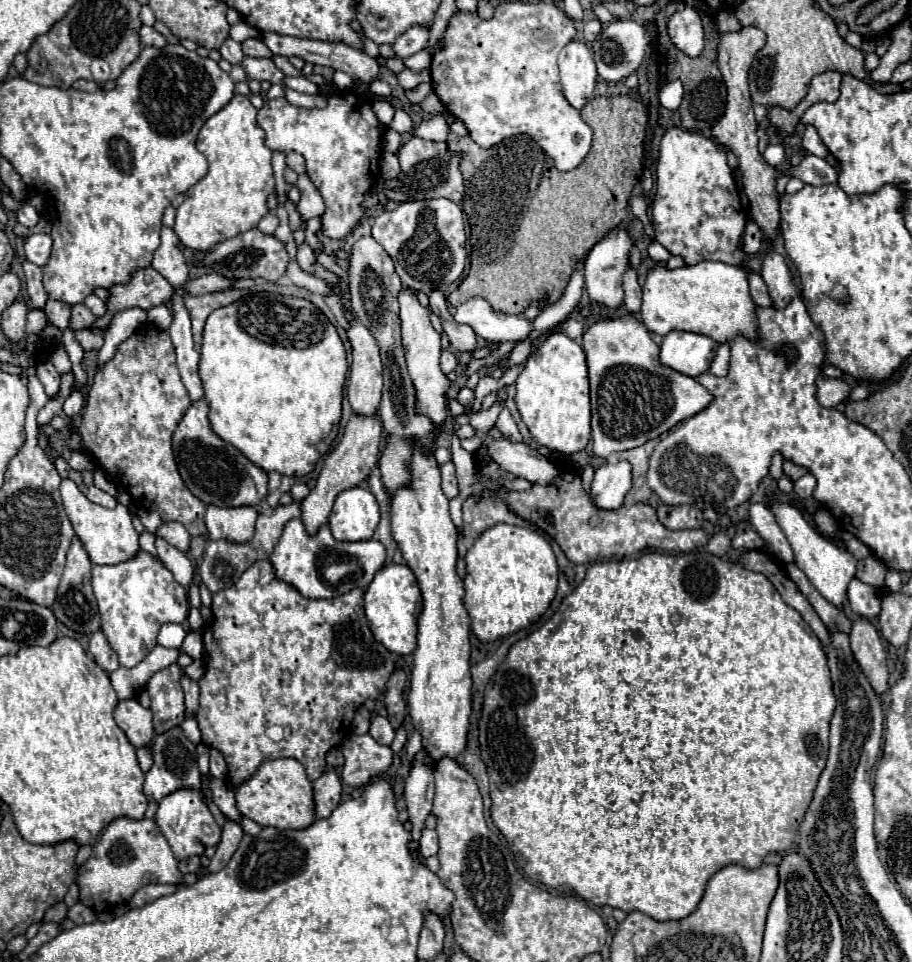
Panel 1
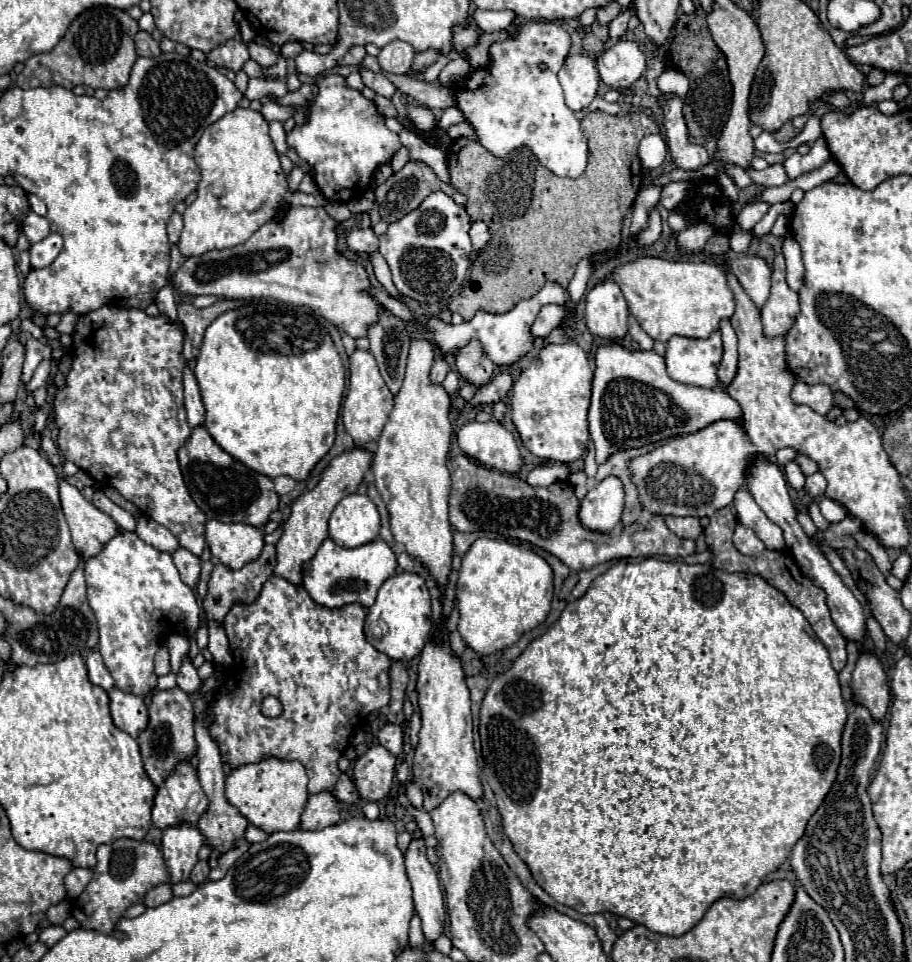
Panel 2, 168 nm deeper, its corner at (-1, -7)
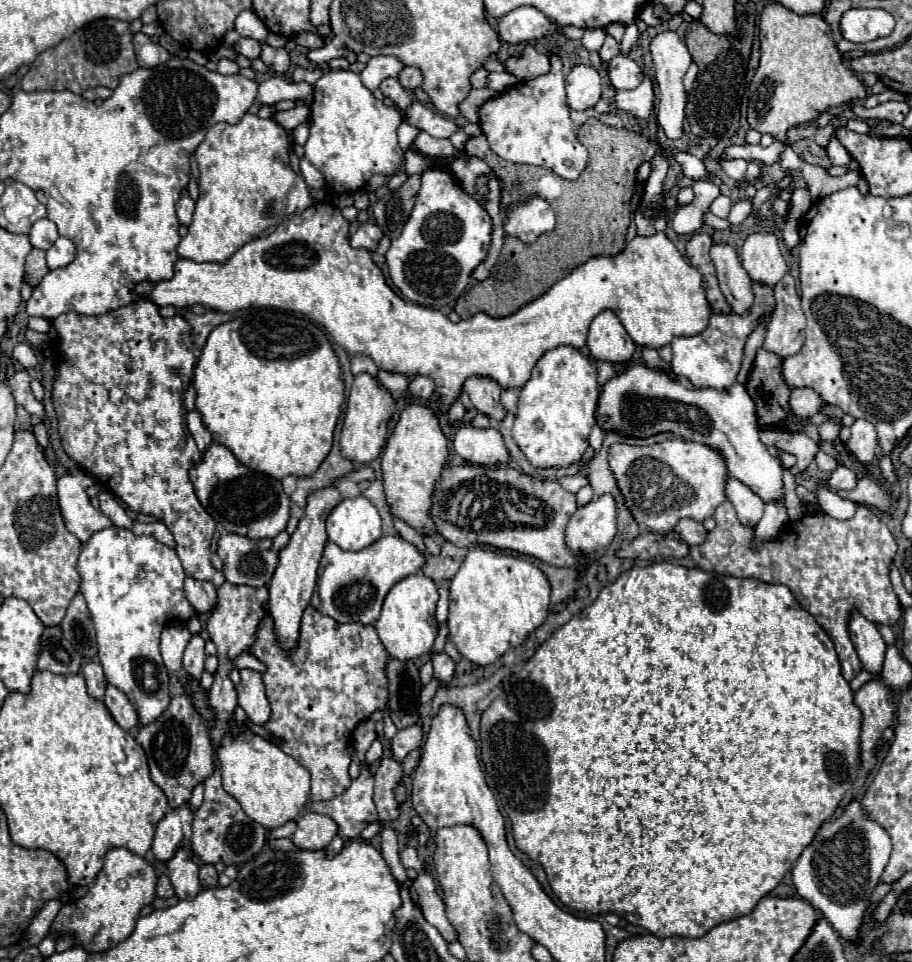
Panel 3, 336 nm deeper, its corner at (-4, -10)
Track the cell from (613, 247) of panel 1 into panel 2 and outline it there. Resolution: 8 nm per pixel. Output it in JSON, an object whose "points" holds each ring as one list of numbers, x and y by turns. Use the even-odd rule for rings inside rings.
{"points":[[605,277,597,281,585,297,585,321,593,335,605,339,621,339,627,333,627,301,619,285]]}

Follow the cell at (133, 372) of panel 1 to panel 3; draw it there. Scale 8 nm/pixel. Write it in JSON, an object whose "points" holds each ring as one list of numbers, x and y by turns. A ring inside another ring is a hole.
{"points":[[142,298,100,316,68,312,54,318,52,328,58,328,56,346,60,352,52,400,64,452,82,470,90,472,100,486,116,494,132,512,160,518,176,540,174,550,186,576,214,582,220,588,224,584,224,574,210,564,210,542,216,522,198,502,188,476,188,470,202,460,202,452,198,450,194,438,184,430,184,418,188,414,184,408,184,394,192,382,196,364,190,324,180,314,174,318,162,318,158,306],[114,388,122,390,122,402,112,402,110,392],[158,424,166,430,166,436,162,438,154,436,154,428]]}

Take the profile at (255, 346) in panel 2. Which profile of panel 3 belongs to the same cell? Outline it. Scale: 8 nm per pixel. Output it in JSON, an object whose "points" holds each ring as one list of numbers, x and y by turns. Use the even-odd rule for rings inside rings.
{"points":[[260,308,254,310,254,314,244,316,244,318,234,318,230,322,220,324,218,328,214,328,214,332,210,332,208,342,202,350,202,356,198,358,198,364,194,368,194,380,192,380,194,388,196,388,196,410,202,416,202,424,206,426,206,430,212,434,212,440,216,444,222,444,226,448,230,448,230,452,248,468,264,472,268,476,274,476,278,480,282,480,284,476,312,476,318,466,322,464,322,460,328,456,330,448,332,448,332,432,334,426,338,422,340,410,342,410,342,402,344,402,344,382,340,378,340,362,330,346,330,342,326,340,326,336,310,322,302,320,302,316,290,314,290,312,282,312,282,310,270,310,270,308]]}

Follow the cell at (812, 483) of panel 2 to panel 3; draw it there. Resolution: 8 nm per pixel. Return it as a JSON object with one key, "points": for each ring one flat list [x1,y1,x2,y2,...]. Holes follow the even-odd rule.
{"points":[[838,466,838,470,832,472,832,476,826,484,832,490,852,490,852,488,856,488,856,482,858,482,858,474,852,468]]}

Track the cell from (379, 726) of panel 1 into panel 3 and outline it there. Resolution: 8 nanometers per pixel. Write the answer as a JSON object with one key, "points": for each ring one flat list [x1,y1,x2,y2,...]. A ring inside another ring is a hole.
{"points":[[414,724,404,730,398,730,398,734,392,738,392,756,394,760,404,760,408,752,416,750,422,746,422,726]]}

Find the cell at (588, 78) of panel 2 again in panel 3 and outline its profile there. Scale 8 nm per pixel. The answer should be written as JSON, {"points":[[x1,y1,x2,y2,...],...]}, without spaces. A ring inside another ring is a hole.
{"points":[[578,64,566,76,566,96,572,110,592,108,600,100,600,74,592,66]]}

